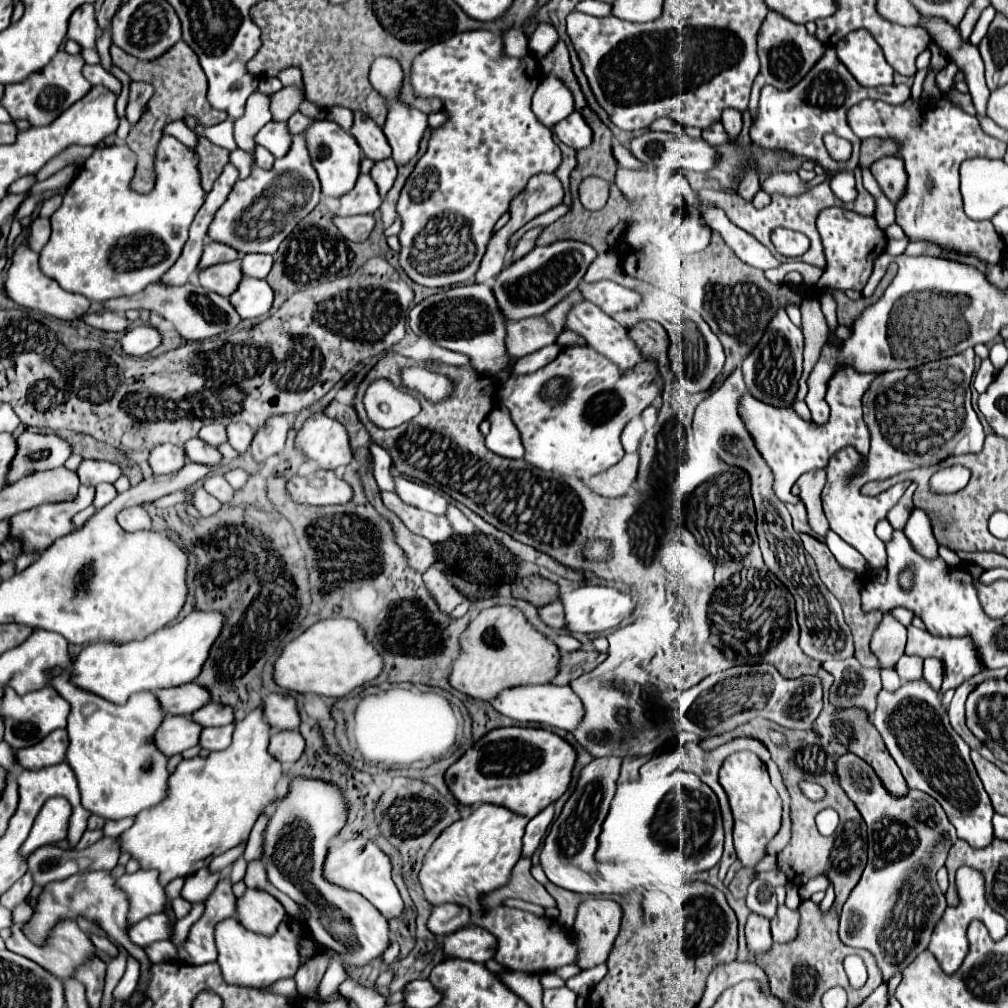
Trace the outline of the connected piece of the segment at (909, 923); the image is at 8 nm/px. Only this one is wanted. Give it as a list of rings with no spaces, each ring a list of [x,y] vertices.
[[[854,754],[836,758],[836,778],[868,826],[868,864],[842,908],[840,940],[872,952],[882,972],[882,984],[886,984],[926,950],[930,934],[948,906],[936,884],[936,872],[944,866],[946,852],[958,836],[932,796],[910,790],[908,796],[896,800],[884,790],[876,772]]]

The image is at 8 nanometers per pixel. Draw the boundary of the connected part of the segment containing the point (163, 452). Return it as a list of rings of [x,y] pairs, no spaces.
[[[162,444],[162,446],[154,446],[150,456],[148,456],[148,464],[152,468],[154,474],[170,474],[176,472],[184,466],[186,462],[186,454],[180,446],[172,446],[172,444]]]

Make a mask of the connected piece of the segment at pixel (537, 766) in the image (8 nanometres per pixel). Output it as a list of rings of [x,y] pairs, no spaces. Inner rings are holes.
[[[496,728],[484,734],[444,772],[444,782],[458,804],[498,804],[532,818],[568,790],[574,762],[572,746],[548,730]]]

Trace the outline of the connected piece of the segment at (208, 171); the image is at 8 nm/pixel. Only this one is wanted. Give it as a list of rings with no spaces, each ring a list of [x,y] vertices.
[[[200,138],[196,152],[200,156],[200,172],[202,172],[202,186],[208,192],[212,188],[212,184],[216,182],[216,178],[222,174],[224,166],[228,164],[228,150],[214,146],[212,142],[208,142],[206,138]]]

